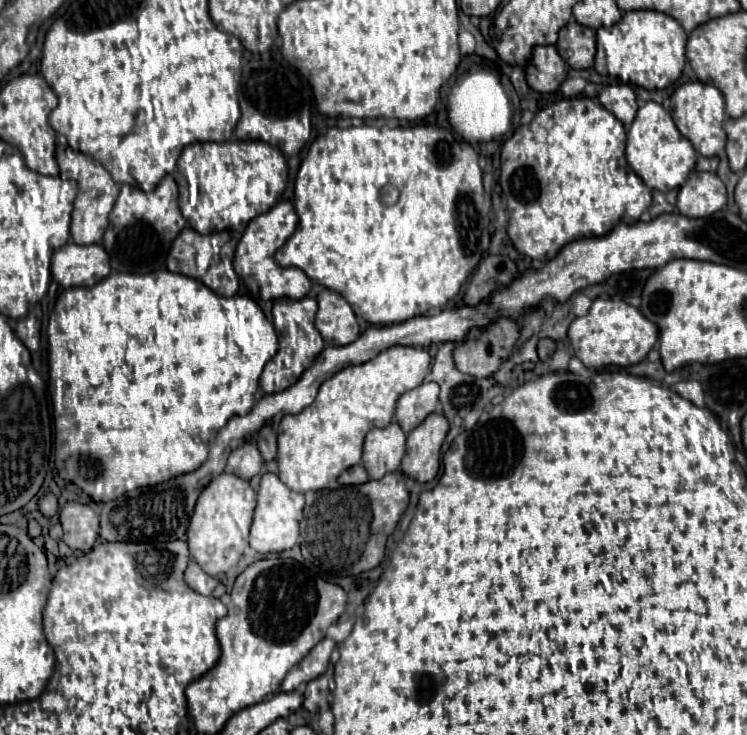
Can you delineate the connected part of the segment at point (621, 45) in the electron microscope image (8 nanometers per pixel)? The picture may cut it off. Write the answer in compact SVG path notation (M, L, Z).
M626 11L622 19L612 27L600 27L596 31L596 63L594 69L600 75L618 77L626 85L638 85L648 91L664 89L674 83L684 69L686 57L686 33L676 19L660 11Z

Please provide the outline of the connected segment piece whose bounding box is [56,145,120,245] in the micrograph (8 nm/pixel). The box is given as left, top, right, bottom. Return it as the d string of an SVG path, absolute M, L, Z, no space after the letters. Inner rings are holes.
M58 145L56 148L56 160L59 166L59 176L65 180L65 176L78 183L78 197L74 201L74 211L72 211L72 225L70 225L70 237L78 245L90 245L90 243L100 243L104 229L108 227L108 215L118 199L118 185L112 181L110 173L92 157L76 153L73 149Z

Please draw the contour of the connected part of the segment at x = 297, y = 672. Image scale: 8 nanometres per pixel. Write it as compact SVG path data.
M324 637L298 665L294 665L290 669L290 673L286 675L286 679L282 683L282 691L298 689L298 685L308 683L308 681L316 679L318 675L322 675L326 671L326 667L328 667L330 653L334 651L334 647L336 647L336 641Z

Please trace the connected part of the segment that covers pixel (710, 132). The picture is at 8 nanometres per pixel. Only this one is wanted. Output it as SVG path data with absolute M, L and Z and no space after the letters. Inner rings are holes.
M700 81L684 83L680 85L672 97L672 119L678 127L678 131L694 145L694 149L704 157L714 157L724 151L726 147L726 131L722 129L726 111L724 111L724 97L714 85L706 85Z

